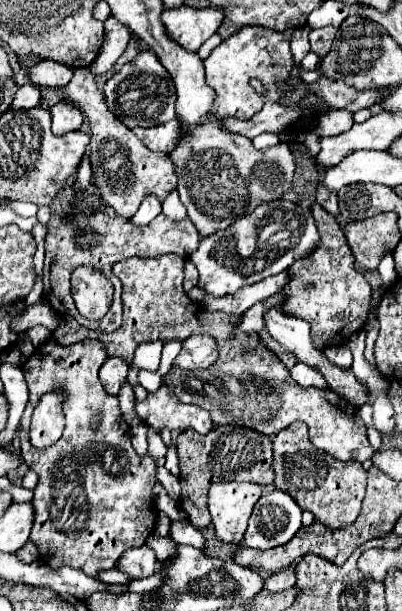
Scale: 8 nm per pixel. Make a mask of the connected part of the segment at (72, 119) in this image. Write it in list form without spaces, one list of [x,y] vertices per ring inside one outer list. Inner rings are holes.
[[[58,101],[50,107],[52,113],[52,131],[54,135],[64,135],[66,131],[78,131],[82,127],[84,115],[70,101]]]

